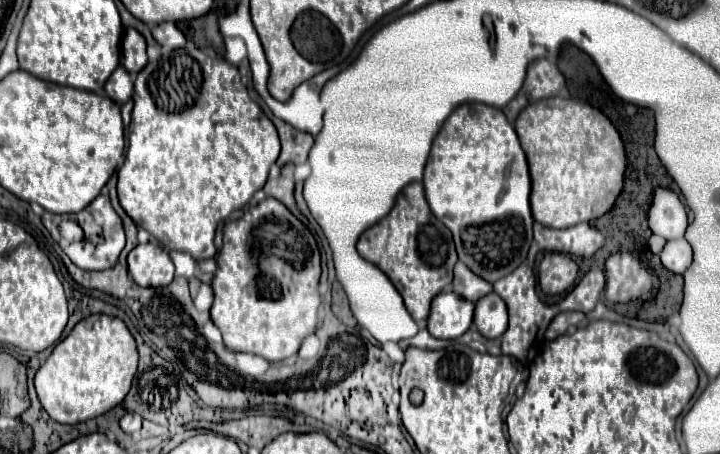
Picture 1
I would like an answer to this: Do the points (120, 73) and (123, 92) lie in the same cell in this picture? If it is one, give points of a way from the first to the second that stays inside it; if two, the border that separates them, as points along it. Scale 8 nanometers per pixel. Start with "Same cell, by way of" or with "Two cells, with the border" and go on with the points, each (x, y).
Same cell, by way of (121, 83)

